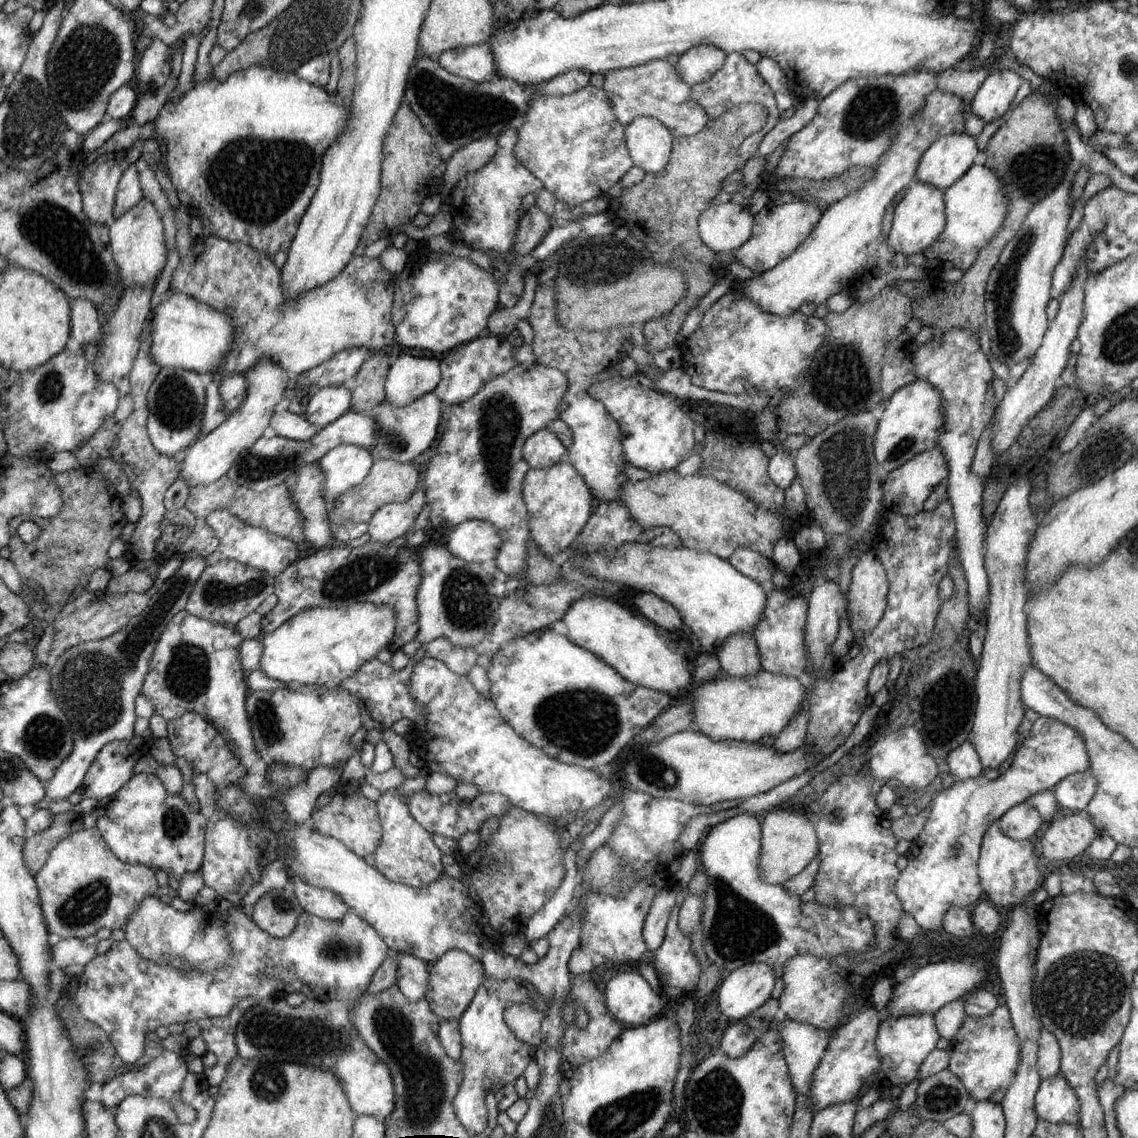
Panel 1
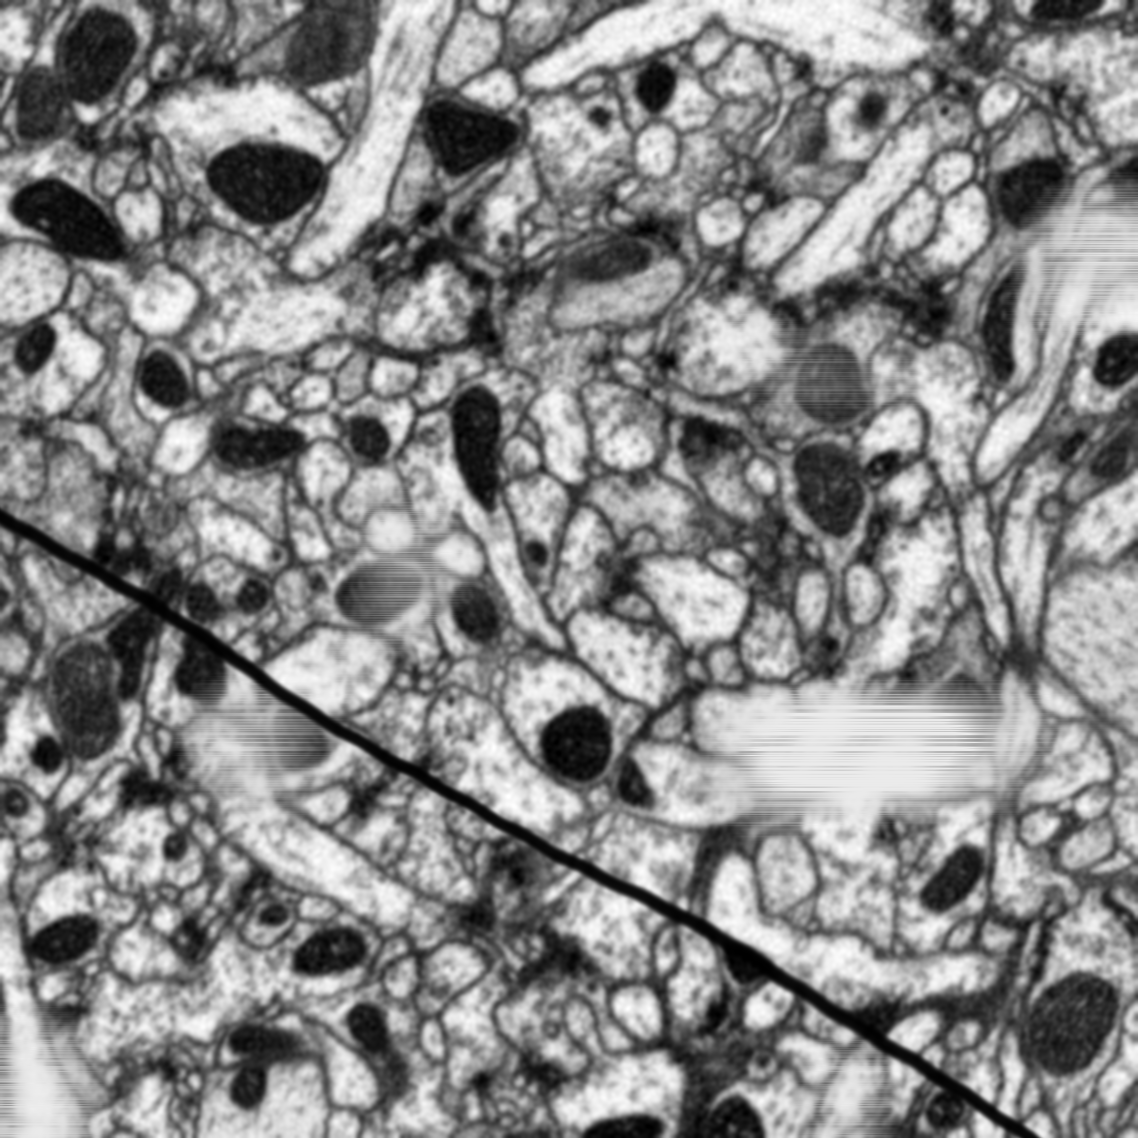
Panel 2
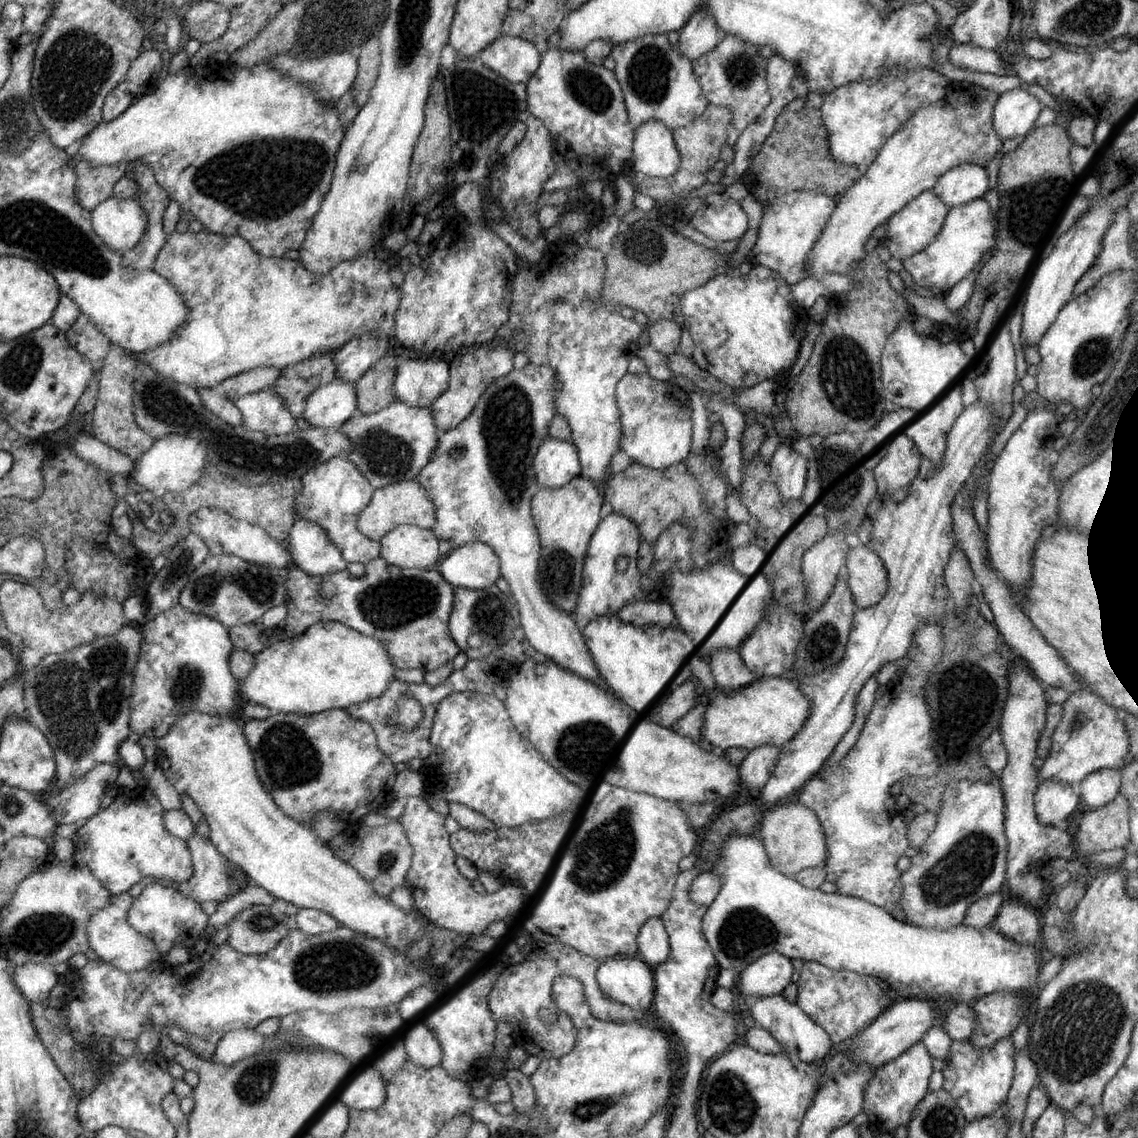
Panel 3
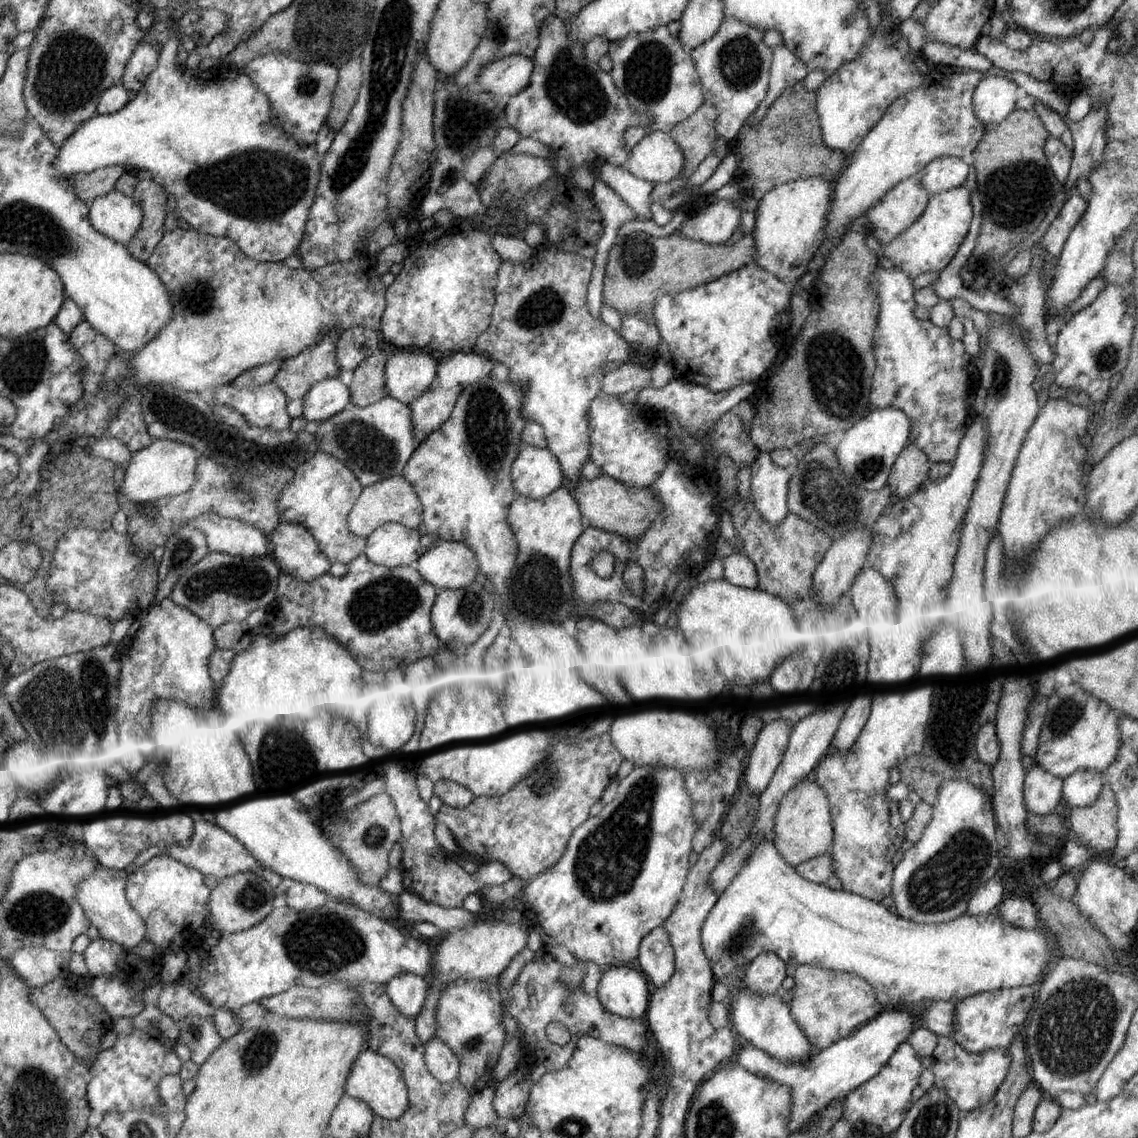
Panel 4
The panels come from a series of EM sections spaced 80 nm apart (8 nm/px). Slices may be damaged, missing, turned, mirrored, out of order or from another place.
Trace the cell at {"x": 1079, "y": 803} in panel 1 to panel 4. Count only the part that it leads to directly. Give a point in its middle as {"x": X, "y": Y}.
{"x": 1082, "y": 789}

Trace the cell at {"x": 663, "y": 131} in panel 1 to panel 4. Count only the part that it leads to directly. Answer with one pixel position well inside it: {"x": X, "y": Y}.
{"x": 656, "y": 159}

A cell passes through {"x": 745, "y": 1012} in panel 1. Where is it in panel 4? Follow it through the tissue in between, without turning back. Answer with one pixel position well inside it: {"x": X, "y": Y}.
{"x": 764, "y": 976}

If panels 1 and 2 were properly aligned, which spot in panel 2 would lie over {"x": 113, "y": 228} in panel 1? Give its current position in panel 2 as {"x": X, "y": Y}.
{"x": 119, "y": 207}

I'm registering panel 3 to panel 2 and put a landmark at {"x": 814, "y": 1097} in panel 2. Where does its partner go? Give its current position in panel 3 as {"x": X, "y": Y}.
{"x": 812, "y": 1077}

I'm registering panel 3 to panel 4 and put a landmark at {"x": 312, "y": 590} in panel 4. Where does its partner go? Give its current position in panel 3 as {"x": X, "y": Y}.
{"x": 328, "y": 590}

